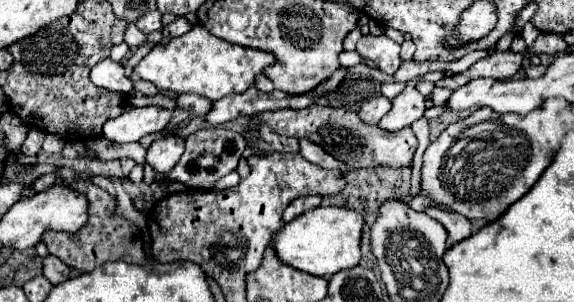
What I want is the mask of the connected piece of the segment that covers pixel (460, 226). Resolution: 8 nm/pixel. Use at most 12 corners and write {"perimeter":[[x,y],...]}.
{"perimeter":[[440,208],[424,210],[448,230],[448,248],[472,234],[460,214]]}

